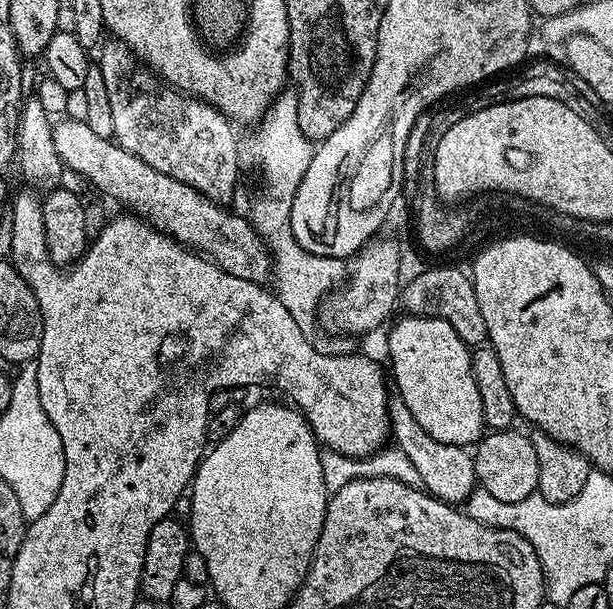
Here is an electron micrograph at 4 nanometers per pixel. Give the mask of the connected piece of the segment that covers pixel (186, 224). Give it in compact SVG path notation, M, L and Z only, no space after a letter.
M67 116L61 119L61 122L57 121L52 128L54 148L58 148L58 156L71 173L73 170L74 173L81 174L94 189L101 190L105 194L103 195L105 199L113 198L114 201L121 202L124 205L121 207L143 218L155 230L161 230L181 246L187 246L189 250L203 254L208 261L222 268L222 272L230 276L238 276L247 282L264 284L269 281L272 273L272 256L245 215L243 218L240 214L231 214L221 203L211 202L206 195L190 188L190 184L182 184L182 180L174 180L174 176L166 176L166 172L158 172L158 168L150 168L146 160L138 160L138 156L126 152L126 148L119 146L112 138L98 136L98 132L93 132L87 122L76 122Z

